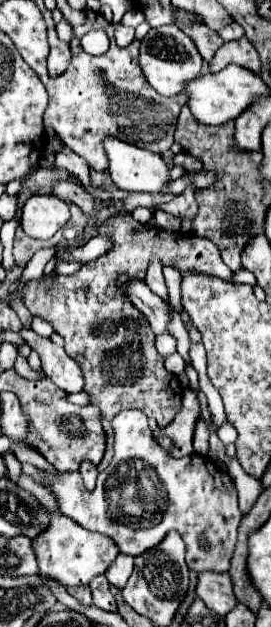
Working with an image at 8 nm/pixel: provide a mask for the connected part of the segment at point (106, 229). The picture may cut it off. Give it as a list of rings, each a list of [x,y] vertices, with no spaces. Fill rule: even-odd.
[[[129,214],[125,216],[117,216],[113,220],[107,222],[107,226],[93,226],[87,230],[87,238],[89,236],[103,236],[109,234],[115,240],[115,248],[105,254],[99,256],[93,262],[87,262],[79,272],[75,272],[73,276],[43,276],[41,279],[33,280],[25,284],[25,292],[23,292],[23,302],[29,308],[29,312],[33,316],[39,316],[43,320],[47,320],[57,334],[63,336],[65,340],[65,352],[79,364],[83,378],[85,378],[85,386],[83,392],[89,394],[89,404],[95,404],[101,412],[101,424],[103,430],[107,434],[107,450],[105,456],[101,460],[101,464],[97,466],[99,470],[107,468],[107,464],[113,458],[113,430],[111,430],[111,420],[125,408],[137,408],[143,410],[147,414],[147,418],[153,418],[159,428],[165,428],[175,414],[181,410],[181,396],[183,396],[183,388],[181,382],[175,374],[169,376],[169,372],[163,366],[163,358],[159,356],[159,352],[155,350],[155,334],[149,328],[149,322],[145,320],[145,316],[135,310],[135,306],[119,292],[119,288],[115,286],[115,278],[119,272],[127,272],[129,276],[135,278],[145,278],[147,272],[147,264],[149,264],[149,256],[157,254],[163,262],[163,266],[171,264],[173,268],[179,268],[179,272],[203,272],[203,274],[213,274],[217,278],[223,280],[231,280],[233,272],[221,262],[221,254],[217,250],[217,246],[213,242],[209,242],[207,238],[197,238],[195,234],[169,234],[161,228],[149,228],[147,224],[139,224],[137,220],[133,220]]]

